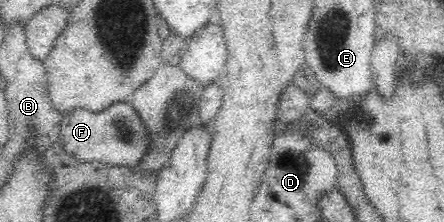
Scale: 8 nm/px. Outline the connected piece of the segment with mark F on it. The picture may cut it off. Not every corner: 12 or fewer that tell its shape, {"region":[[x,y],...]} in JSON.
{"region":[[129,103],[62,116],[79,161],[135,165],[149,147]]}

